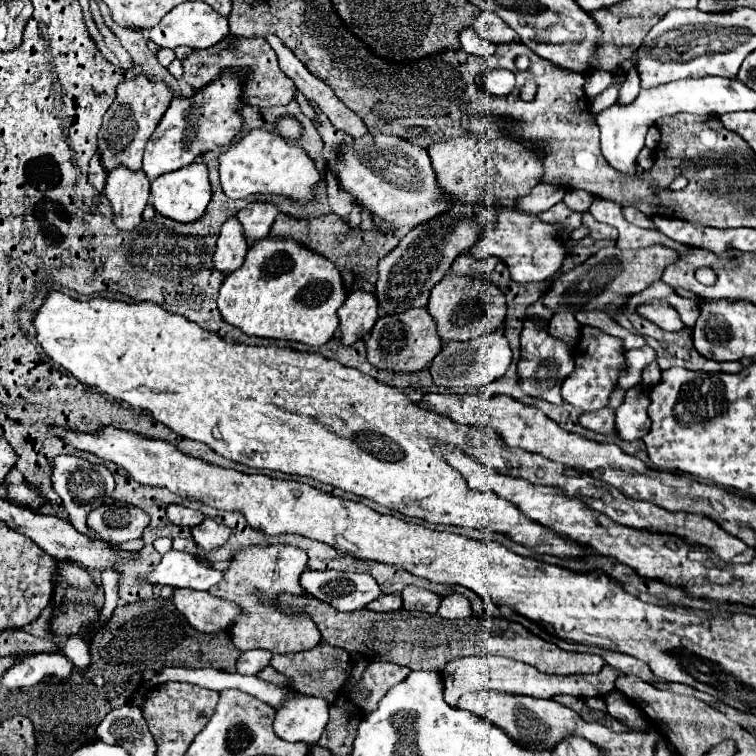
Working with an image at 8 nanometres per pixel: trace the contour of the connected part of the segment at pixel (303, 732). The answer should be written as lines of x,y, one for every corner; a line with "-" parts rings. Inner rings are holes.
296,695
276,711
274,731
284,741
310,741
320,739
328,721
328,705
320,697

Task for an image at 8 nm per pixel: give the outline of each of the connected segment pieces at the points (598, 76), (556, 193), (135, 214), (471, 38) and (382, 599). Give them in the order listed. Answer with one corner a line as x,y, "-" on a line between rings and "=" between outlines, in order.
595,70
586,78
584,92
589,99
602,93
614,83
614,75
611,72
=
540,183
524,199
516,199
514,209
520,213
526,213
526,215
538,215
538,213
548,211
558,201
562,201
562,197
564,197
564,189
=
114,167
112,171
108,171
104,193
112,203
116,227
130,231
140,225
142,211
150,195
150,181
144,171
128,171
128,167
=
468,25
460,31
460,45
466,53
482,55
482,57
492,57
496,51
496,45
488,43
486,39
480,39
480,35
476,35
476,31
472,31
472,25
=
380,595
372,603
368,603
370,611
396,611
402,607
402,597
400,595

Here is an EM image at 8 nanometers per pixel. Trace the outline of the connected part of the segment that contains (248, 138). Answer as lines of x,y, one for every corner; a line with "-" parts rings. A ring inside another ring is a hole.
262,129
250,131
242,137
242,141
228,147
228,151
220,155
220,181
230,199
242,199
254,193
282,193
306,203
314,197
312,187
318,179
320,171
298,145

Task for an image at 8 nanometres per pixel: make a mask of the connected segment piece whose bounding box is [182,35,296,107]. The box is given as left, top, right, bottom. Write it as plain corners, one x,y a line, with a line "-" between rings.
228,35
224,41
208,47
208,49
196,49
192,55
188,55
184,61
184,79
192,89
204,87
208,81
216,79
216,75
226,69
226,67
246,67
248,77
246,77
246,87
244,87
244,101
248,105
258,105
258,107
272,107
272,105
286,105
288,101
294,99
296,85
290,77
286,77
280,67
276,65
276,53
268,45
264,37
234,37

